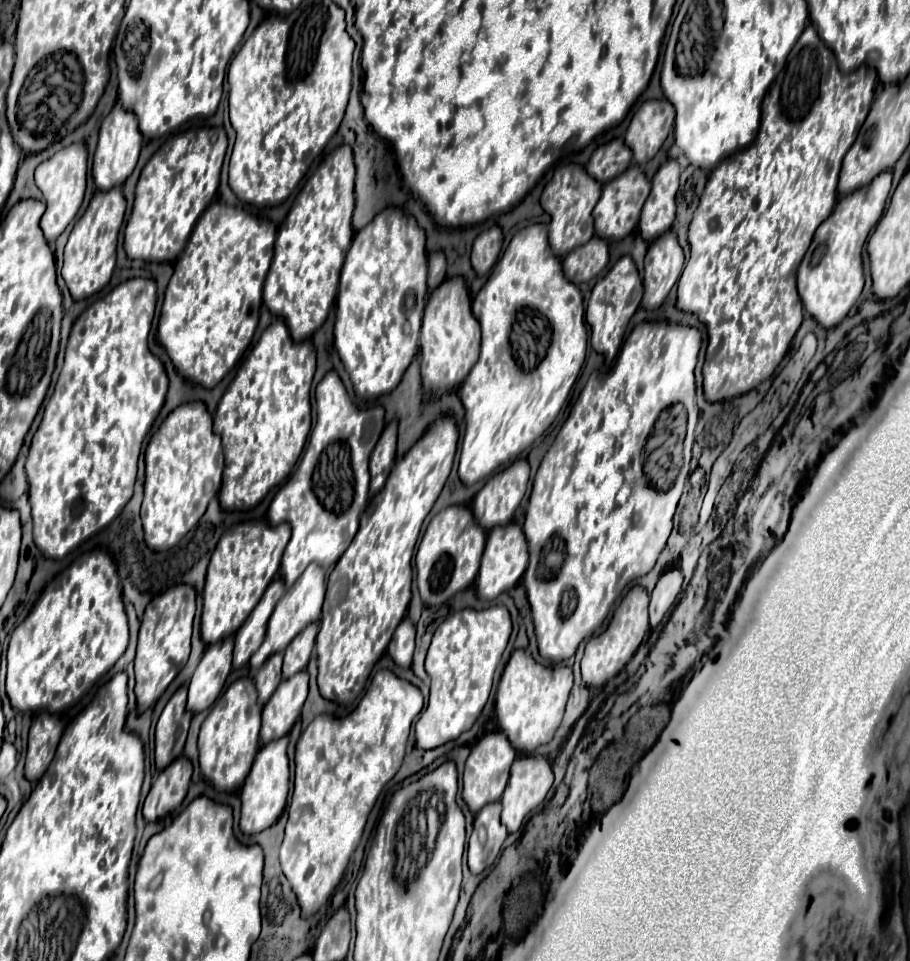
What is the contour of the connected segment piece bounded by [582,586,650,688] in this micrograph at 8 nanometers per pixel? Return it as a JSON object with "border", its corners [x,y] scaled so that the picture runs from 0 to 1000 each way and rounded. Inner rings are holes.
{"border":[[[705,610],[695,612],[686,624],[681,626],[681,631],[677,633],[670,651],[655,664],[651,664],[644,670],[644,678],[640,685],[640,708],[646,716],[659,716],[664,714],[668,708],[673,708],[690,689],[692,685],[699,681],[701,672],[705,670],[708,662],[712,660],[714,651],[712,651],[712,618]]]}

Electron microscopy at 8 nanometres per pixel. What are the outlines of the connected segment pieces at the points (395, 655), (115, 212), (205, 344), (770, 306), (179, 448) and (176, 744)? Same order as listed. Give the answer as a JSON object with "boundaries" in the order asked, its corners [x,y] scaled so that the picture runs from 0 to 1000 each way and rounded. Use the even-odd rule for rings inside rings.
{"boundaries":[[[[444,643],[444,645],[440,647],[440,651],[435,653],[435,660],[431,662],[431,668],[429,668],[429,672],[426,672],[429,685],[431,685],[440,695],[451,695],[451,691],[453,691],[455,662],[457,662],[455,649],[453,649],[448,643]]],[[[127,194],[127,198],[119,198],[119,202],[105,200],[92,225],[84,231],[70,258],[70,279],[68,279],[68,287],[81,312],[99,310],[121,293],[127,277],[127,248],[136,229],[136,221],[138,221],[138,208],[134,204],[134,196]]],[[[235,210],[220,225],[204,260],[191,275],[174,335],[174,356],[204,395],[235,404],[275,360],[301,250],[299,231],[279,227],[259,214]]],[[[888,27],[870,50],[862,75],[853,79],[840,102],[837,121],[844,125],[835,127],[831,148],[820,156],[802,160],[785,175],[756,239],[760,264],[745,291],[743,318],[749,325],[765,327],[778,341],[778,364],[771,383],[778,418],[793,418],[829,406],[851,389],[864,370],[884,331],[875,304],[875,279],[897,237],[912,225],[919,212],[925,164],[954,121],[965,85],[963,73],[956,67],[947,67],[934,77],[923,77],[916,56],[905,48],[895,27]]],[[[222,418],[200,420],[178,439],[160,466],[160,504],[156,547],[160,568],[169,574],[191,570],[224,537],[229,522],[240,514],[246,470],[242,454],[233,450],[233,435]]],[[[204,714],[196,716],[185,728],[171,753],[171,799],[180,801],[200,787],[211,743],[204,739]]]]}

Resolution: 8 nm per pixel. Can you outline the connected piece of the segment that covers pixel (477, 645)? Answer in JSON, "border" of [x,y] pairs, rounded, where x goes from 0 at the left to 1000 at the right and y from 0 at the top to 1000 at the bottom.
{"border":[[[554,631],[534,635],[512,633],[492,641],[477,658],[468,683],[468,699],[473,703],[473,728],[457,751],[457,776],[464,780],[481,778],[501,770],[508,762],[516,760],[527,745],[538,718],[545,693],[556,676],[563,658],[560,639]]]}

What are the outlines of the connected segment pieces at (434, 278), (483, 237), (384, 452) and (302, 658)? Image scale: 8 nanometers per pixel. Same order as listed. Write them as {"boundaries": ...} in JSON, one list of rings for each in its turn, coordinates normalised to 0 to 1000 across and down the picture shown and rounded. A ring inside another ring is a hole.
{"boundaries":[[[[477,262],[473,264],[470,273],[470,302],[477,302],[490,291],[490,268],[486,262]]],[[[541,235],[538,239],[532,239],[519,256],[519,279],[525,287],[534,287],[541,277],[547,273],[552,260],[552,239],[547,235]]],[[[429,439],[420,450],[407,477],[407,495],[409,495],[407,516],[418,512],[420,506],[424,504],[424,497],[433,483],[433,475],[435,475],[435,439]]],[[[343,649],[338,651],[338,656],[334,656],[334,660],[330,660],[330,664],[321,666],[321,672],[316,672],[316,676],[312,678],[312,695],[310,695],[312,706],[323,703],[325,699],[338,693],[347,660],[349,660],[349,649]]]]}

